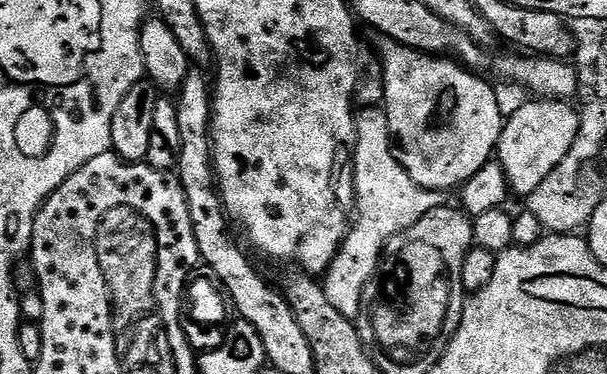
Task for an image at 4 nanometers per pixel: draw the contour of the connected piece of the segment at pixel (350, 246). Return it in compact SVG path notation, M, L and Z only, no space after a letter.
M383 109L359 111L356 114L356 145L352 151L352 179L356 185L355 218L351 223L336 259L322 278L330 304L342 312L342 316L355 319L360 313L360 296L366 283L373 281L377 273L384 247L395 234L407 226L418 224L426 212L445 205L446 194L442 190L422 188L400 167L392 151L388 135L388 121Z

